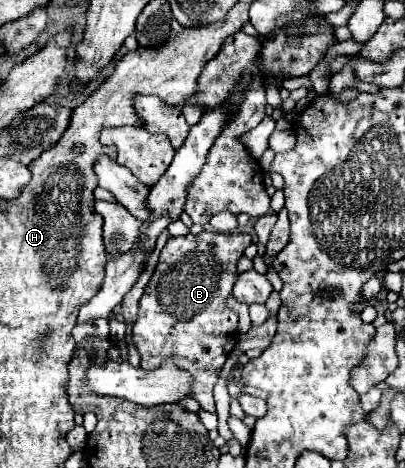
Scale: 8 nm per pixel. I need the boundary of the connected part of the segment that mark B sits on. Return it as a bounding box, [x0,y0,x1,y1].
[133,234,251,412]

